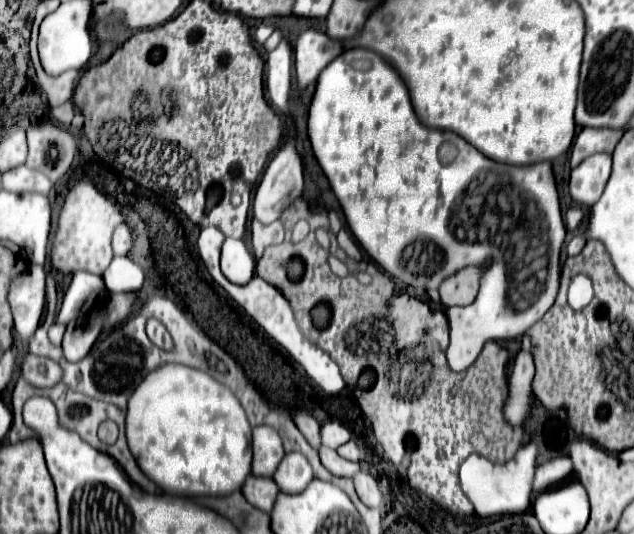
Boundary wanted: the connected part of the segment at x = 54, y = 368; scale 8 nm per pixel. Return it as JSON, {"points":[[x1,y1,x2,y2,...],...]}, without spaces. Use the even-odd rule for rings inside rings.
{"points":[[27,354,23,360,23,366,21,366,21,376,37,388,49,388,49,386,55,386,57,382,61,382,63,370,57,362,53,362,49,358]]}

